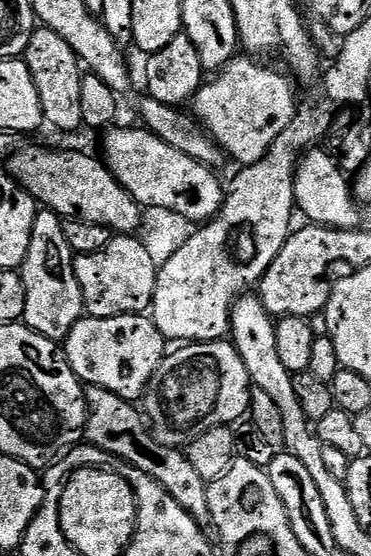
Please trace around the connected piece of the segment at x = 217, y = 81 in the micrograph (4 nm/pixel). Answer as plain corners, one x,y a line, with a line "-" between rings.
235,56
227,66
217,71
214,78
203,84
198,89
198,95
192,99
192,114
200,123
203,130
217,142
218,147
226,153
227,159
238,161
239,167
256,164
272,148
276,136
292,124
296,113
296,101
294,102
294,86
285,73
273,70
270,66
265,66
265,61
255,60
250,56

